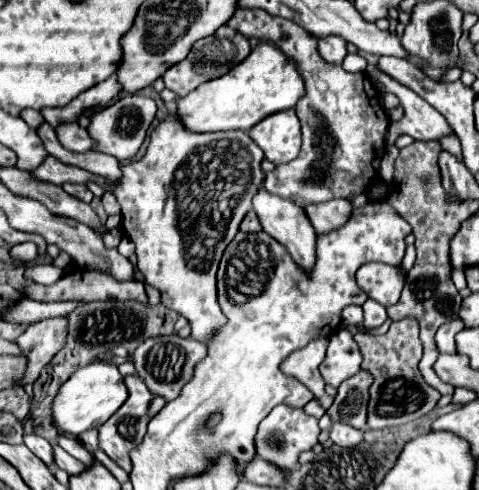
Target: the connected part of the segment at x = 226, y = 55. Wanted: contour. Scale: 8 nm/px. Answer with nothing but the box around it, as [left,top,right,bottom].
[162,26,250,96]

